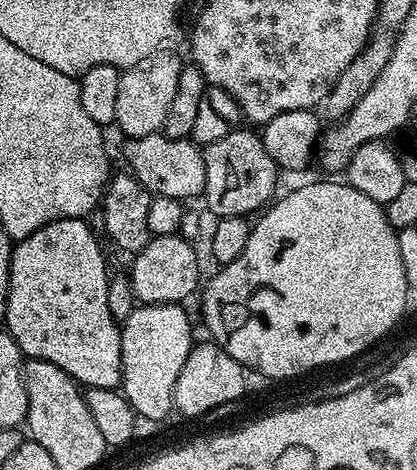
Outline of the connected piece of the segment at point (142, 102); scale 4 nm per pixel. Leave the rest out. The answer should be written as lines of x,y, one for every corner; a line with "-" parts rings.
160,50
143,59
134,67
126,69
119,77
117,92
117,114
115,124
125,134
124,137
147,137
162,129
165,116
172,105
177,90
177,80
183,62
175,55

